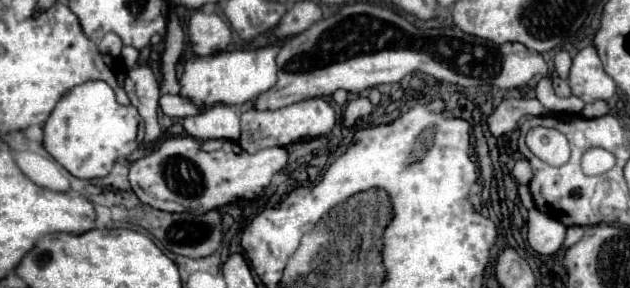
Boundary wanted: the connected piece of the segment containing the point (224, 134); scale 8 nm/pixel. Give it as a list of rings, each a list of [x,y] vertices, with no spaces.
[[[213,105],[203,115],[183,119],[187,135],[203,139],[239,141],[239,117],[229,105]]]

